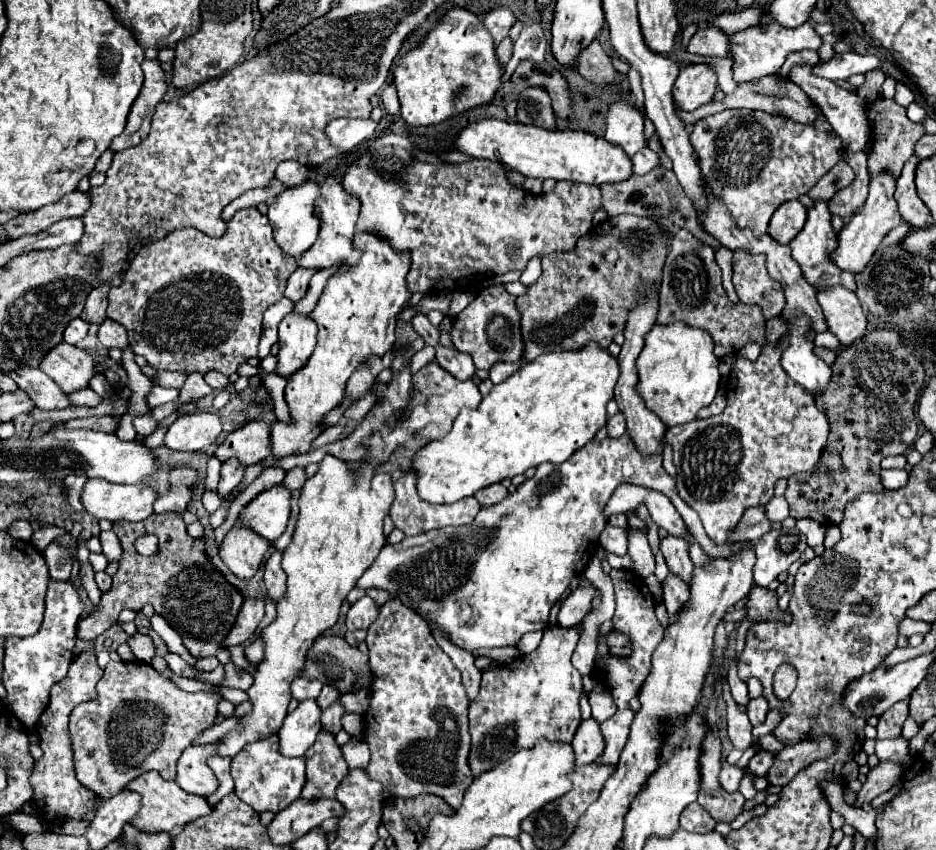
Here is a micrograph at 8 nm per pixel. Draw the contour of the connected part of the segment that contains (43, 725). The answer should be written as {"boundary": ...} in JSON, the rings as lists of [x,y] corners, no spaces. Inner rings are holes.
{"boundary":[[[81,653],[79,657],[75,657],[75,661],[69,667],[69,673],[65,679],[61,679],[59,683],[55,683],[55,687],[51,687],[51,701],[47,705],[47,709],[43,711],[43,715],[39,717],[37,723],[37,733],[39,733],[39,747],[43,749],[43,757],[35,763],[33,775],[31,775],[31,785],[35,789],[35,803],[37,809],[41,813],[41,817],[49,823],[61,821],[61,819],[77,819],[81,821],[85,815],[89,815],[95,809],[97,797],[89,791],[85,791],[85,787],[81,787],[81,783],[77,783],[75,779],[75,767],[73,767],[73,751],[69,749],[69,713],[73,711],[73,707],[77,703],[89,701],[97,697],[95,685],[97,681],[103,677],[103,671],[97,667],[97,659],[95,653]]]}

